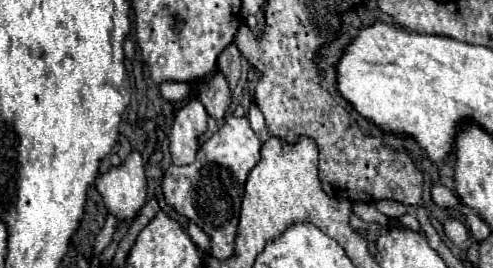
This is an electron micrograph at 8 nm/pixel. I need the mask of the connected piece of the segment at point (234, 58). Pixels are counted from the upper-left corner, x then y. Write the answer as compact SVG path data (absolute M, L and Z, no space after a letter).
M234 44L226 46L222 56L218 58L218 70L226 76L226 80L228 80L232 90L236 88L236 82L240 78L240 58L242 58L240 50Z

